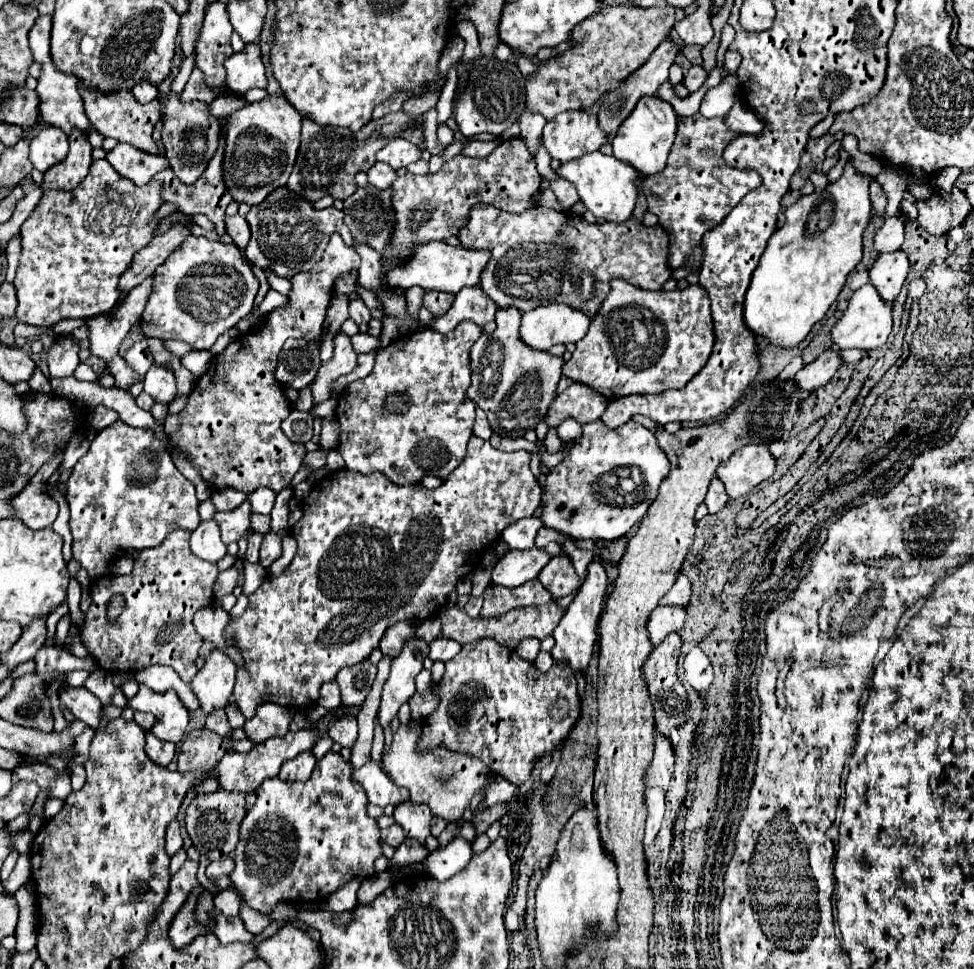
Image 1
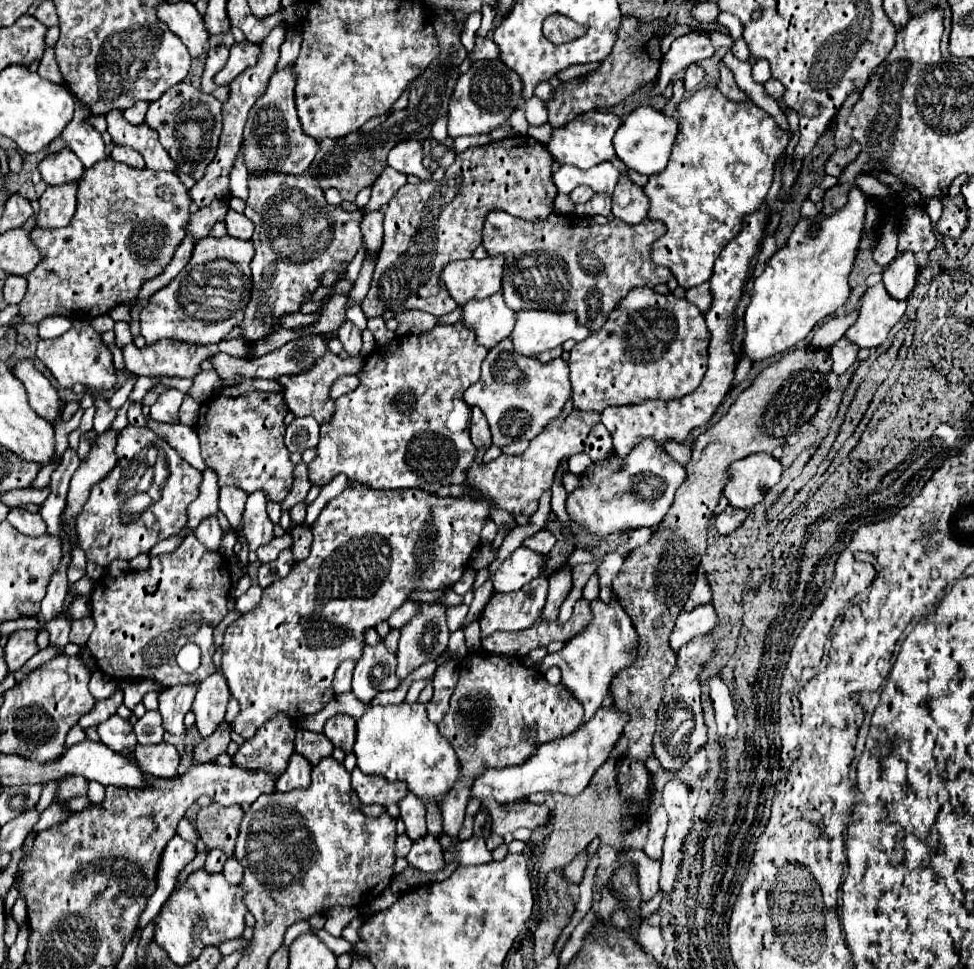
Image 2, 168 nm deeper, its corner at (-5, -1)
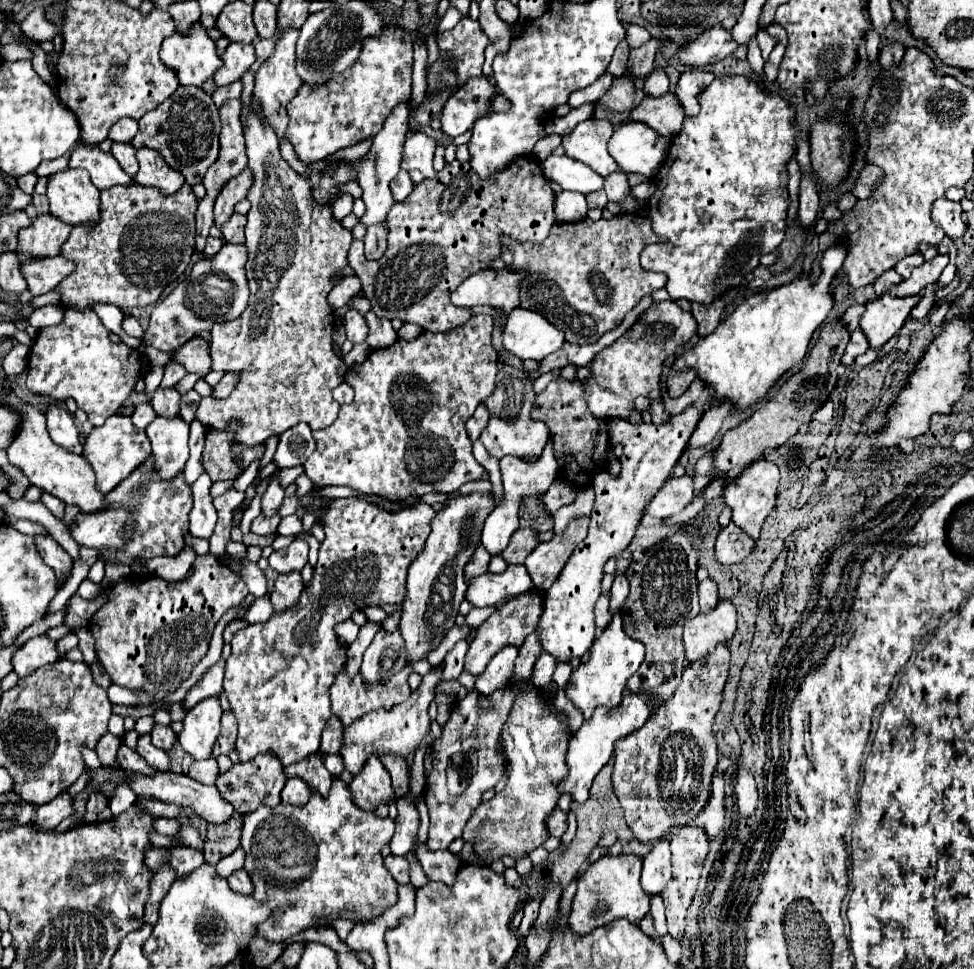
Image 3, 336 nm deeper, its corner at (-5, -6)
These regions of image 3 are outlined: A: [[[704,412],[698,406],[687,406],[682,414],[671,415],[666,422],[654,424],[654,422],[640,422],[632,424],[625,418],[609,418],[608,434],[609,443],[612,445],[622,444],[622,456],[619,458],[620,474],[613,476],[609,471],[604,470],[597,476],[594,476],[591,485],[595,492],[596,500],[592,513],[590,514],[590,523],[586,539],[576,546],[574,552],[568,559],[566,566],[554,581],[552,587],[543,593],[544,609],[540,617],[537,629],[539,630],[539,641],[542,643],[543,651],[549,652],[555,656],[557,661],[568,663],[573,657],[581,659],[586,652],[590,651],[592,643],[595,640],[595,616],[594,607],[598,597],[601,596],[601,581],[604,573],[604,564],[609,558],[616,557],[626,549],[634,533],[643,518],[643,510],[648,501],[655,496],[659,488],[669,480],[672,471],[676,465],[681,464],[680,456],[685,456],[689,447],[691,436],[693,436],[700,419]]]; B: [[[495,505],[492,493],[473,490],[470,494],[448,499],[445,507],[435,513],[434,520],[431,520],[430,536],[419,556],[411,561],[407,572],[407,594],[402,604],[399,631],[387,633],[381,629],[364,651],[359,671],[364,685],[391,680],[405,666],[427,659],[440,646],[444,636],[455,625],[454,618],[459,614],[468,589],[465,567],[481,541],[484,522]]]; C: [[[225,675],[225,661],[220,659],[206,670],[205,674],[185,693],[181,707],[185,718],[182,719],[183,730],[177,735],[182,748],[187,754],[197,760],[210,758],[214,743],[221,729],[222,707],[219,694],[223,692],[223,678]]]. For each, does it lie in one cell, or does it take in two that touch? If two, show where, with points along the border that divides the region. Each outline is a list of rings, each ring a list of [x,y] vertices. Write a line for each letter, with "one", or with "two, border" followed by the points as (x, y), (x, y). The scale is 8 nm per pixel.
A: one
B: two, border (399, 630), (403, 640), (405, 665)
C: two, border (218, 696), (211, 695), (205, 697), (184, 713)

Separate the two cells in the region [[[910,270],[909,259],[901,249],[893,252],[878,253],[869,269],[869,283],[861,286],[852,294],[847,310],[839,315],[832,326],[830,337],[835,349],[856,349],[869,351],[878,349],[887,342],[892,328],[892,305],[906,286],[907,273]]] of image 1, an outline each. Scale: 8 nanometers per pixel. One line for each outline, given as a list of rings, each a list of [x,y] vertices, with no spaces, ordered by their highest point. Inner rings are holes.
[[[901,249],[893,252],[878,253],[869,269],[869,283],[877,289],[882,301],[889,306],[906,286],[909,259]]]
[[[871,283],[861,286],[852,294],[847,310],[839,315],[837,323],[832,326],[830,337],[835,349],[856,349],[869,351],[878,349],[887,342],[892,328],[892,306],[885,304],[877,289]]]

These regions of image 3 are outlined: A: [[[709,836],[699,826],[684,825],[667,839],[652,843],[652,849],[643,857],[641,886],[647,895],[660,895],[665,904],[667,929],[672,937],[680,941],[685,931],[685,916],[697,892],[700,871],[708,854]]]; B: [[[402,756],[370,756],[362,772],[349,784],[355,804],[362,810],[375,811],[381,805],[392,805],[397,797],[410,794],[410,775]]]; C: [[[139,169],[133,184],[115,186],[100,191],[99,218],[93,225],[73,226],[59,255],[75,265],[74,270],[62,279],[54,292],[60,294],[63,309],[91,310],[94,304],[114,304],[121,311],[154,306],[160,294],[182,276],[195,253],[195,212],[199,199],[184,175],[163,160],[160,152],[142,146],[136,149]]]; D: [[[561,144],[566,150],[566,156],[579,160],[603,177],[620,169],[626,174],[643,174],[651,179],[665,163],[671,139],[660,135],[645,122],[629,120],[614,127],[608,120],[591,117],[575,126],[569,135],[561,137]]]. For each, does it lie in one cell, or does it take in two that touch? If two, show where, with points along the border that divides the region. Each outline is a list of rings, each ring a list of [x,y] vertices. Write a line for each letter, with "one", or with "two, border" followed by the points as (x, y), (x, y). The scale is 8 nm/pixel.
A: two, border (668, 838), (670, 879), (659, 892), (660, 894)
B: two, border (380, 757), (379, 760), (389, 773), (391, 784), (397, 796)
C: two, border (134, 181), (157, 187), (166, 194), (176, 191), (184, 182)
D: two, border (615, 127), (607, 140), (606, 148), (619, 168)

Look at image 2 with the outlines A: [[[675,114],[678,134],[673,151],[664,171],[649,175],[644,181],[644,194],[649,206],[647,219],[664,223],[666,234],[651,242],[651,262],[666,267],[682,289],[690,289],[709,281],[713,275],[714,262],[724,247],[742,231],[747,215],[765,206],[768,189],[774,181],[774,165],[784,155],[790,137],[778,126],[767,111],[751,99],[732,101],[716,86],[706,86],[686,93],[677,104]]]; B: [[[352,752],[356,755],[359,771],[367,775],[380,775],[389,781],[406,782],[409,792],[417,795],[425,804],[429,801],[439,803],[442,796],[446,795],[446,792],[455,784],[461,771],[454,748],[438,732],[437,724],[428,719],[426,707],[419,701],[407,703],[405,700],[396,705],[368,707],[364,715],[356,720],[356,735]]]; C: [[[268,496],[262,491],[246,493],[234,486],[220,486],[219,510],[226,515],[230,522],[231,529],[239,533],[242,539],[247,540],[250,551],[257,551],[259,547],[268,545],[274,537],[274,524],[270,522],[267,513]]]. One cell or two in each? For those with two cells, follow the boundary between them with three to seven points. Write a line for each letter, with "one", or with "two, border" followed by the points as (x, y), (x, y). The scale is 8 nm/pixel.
A: one
B: one
C: two, border (248, 493), (240, 518), (241, 527), (239, 534)

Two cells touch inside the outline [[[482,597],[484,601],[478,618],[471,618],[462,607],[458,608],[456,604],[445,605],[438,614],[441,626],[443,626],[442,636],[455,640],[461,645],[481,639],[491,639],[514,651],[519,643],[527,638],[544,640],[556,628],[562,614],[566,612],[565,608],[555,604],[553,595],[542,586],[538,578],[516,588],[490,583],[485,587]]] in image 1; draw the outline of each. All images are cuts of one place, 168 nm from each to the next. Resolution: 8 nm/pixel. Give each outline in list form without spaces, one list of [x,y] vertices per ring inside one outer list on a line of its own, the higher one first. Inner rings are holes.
[[[538,578],[516,588],[490,583],[485,587],[482,597],[484,601],[480,616],[483,618],[502,616],[512,608],[542,606],[554,601],[553,595],[542,586]]]
[[[551,601],[542,606],[512,608],[506,614],[494,618],[483,618],[481,616],[471,618],[462,607],[458,608],[456,604],[448,603],[448,605],[444,606],[444,609],[441,609],[438,618],[441,626],[443,626],[441,628],[442,636],[455,640],[461,645],[477,642],[481,639],[491,639],[514,651],[519,643],[527,638],[536,638],[538,641],[544,640],[556,628],[564,612],[566,612],[565,608],[561,608],[561,606],[555,604],[555,601]]]

